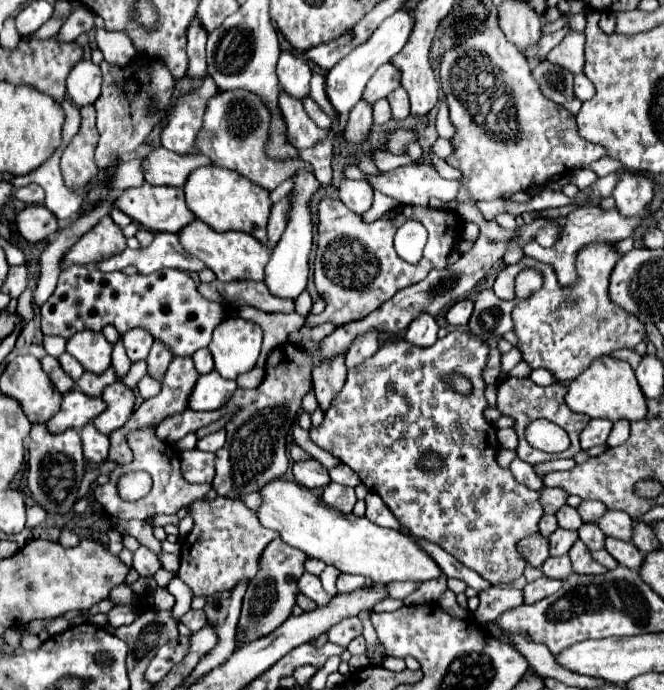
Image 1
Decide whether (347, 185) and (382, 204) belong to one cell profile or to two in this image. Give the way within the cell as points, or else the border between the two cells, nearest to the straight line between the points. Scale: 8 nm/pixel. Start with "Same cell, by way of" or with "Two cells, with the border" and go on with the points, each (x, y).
Two cells, with the border (360, 215), (366, 213), (372, 208), (374, 199), (373, 191)

